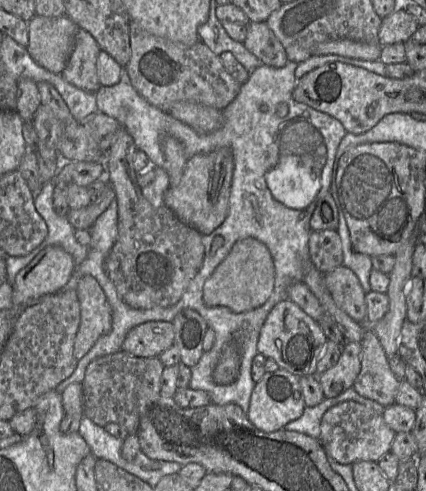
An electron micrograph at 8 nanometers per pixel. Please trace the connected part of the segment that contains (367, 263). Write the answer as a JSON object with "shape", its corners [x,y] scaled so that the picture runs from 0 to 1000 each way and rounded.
{"shape":[[[796,436],[791,473],[803,491],[805,542],[824,548],[836,558],[859,599],[871,595],[869,560],[876,550],[873,523],[831,511],[805,436]]]}

